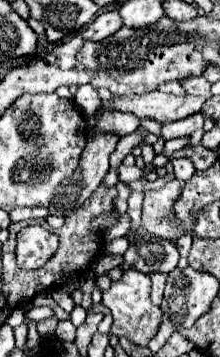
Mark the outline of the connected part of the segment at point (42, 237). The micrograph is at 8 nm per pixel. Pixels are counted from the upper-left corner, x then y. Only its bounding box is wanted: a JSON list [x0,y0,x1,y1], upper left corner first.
[16,225,58,269]

